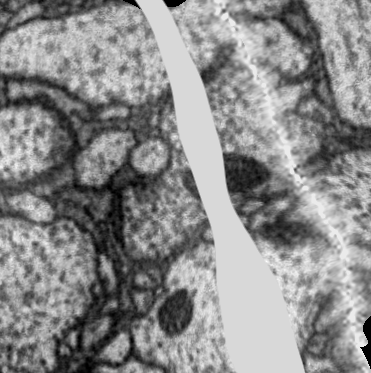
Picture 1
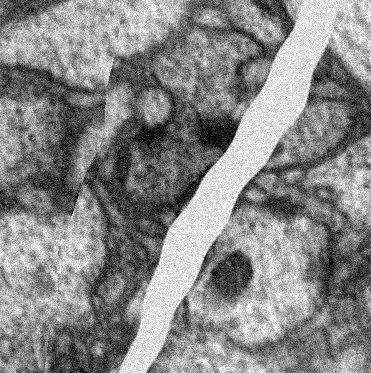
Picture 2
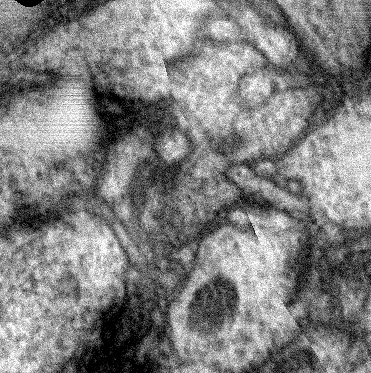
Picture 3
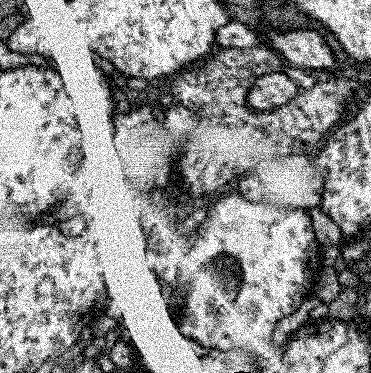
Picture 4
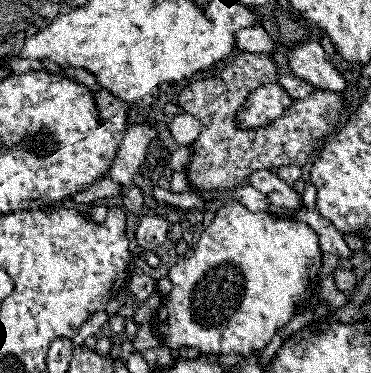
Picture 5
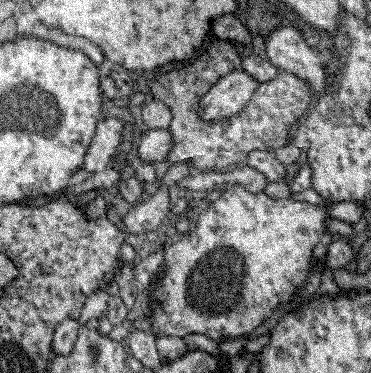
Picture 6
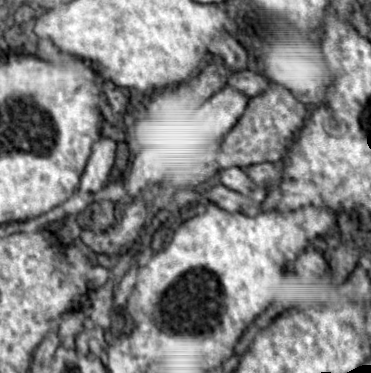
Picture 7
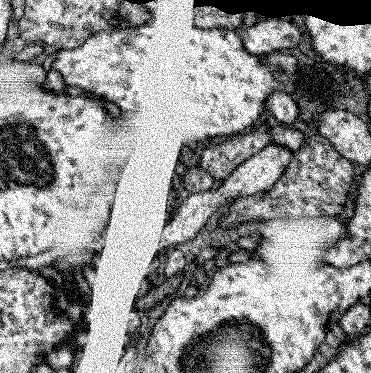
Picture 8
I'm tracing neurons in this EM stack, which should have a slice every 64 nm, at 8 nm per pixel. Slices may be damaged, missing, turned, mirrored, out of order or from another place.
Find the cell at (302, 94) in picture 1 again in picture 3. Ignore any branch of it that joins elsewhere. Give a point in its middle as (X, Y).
(257, 87)

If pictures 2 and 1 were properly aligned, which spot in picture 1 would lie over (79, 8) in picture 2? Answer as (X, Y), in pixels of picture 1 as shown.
(113, 21)

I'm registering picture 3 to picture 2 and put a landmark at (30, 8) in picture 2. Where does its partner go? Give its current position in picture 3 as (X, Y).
(58, 14)

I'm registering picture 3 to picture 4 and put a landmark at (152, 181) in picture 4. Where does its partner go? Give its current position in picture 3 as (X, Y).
(148, 209)

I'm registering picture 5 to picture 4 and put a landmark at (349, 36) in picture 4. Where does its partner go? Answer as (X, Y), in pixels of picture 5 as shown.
(344, 46)

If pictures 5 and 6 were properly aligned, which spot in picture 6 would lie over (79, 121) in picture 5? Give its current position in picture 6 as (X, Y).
(77, 92)

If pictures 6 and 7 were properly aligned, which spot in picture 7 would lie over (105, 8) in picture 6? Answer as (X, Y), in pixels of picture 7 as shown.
(95, 26)

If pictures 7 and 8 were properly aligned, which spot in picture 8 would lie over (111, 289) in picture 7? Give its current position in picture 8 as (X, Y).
(143, 333)

